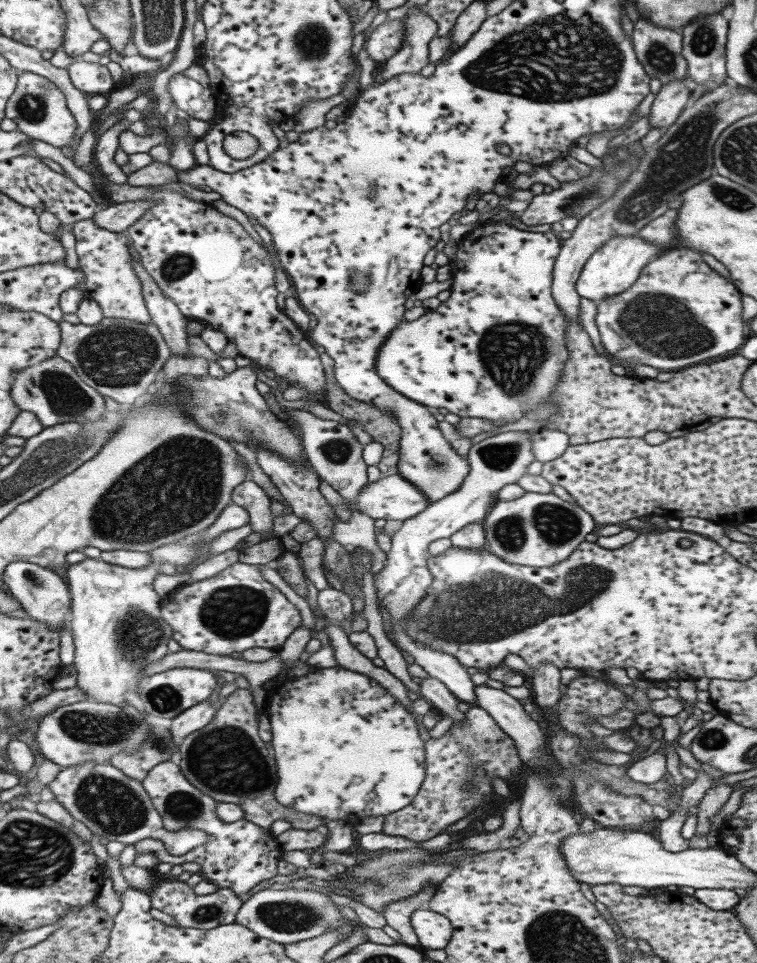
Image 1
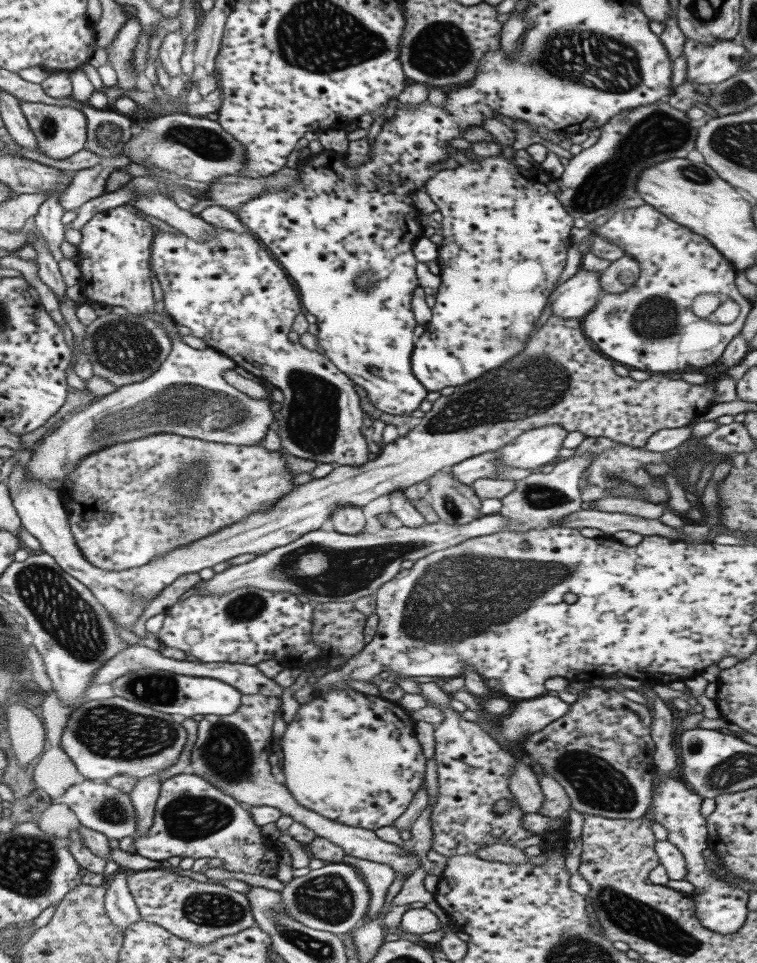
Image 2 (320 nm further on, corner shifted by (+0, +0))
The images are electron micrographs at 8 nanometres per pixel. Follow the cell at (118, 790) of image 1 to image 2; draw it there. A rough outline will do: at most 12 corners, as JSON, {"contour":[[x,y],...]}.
{"contour":[[83,779],[52,799],[108,839],[135,832],[128,793]]}

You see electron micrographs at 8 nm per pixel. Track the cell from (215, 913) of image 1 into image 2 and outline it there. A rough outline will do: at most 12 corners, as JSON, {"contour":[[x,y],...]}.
{"contour":[[152,868],[129,872],[141,921],[191,945],[254,925],[246,896]]}

